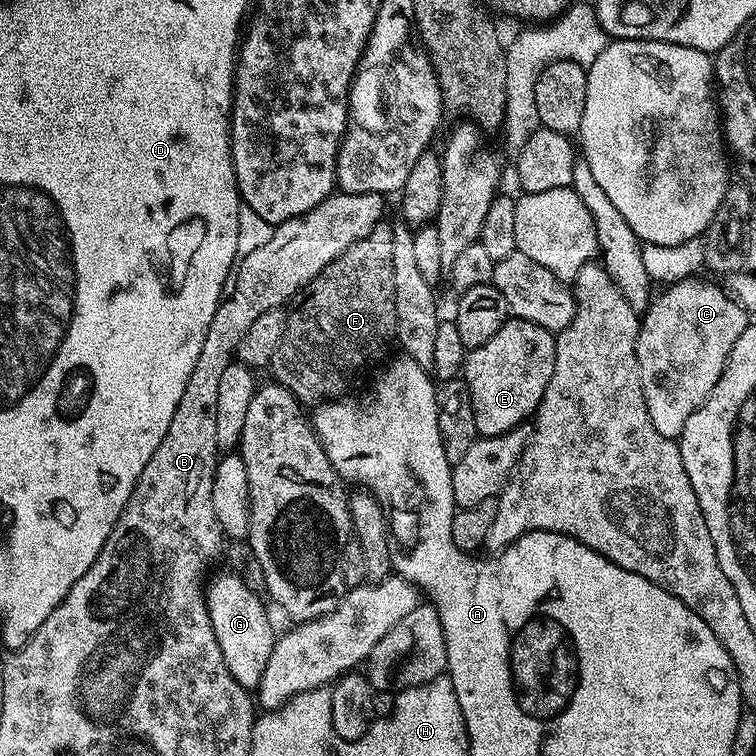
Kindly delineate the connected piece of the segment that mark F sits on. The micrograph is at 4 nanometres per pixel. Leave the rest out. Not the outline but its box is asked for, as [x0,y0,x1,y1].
[270,222,396,406]

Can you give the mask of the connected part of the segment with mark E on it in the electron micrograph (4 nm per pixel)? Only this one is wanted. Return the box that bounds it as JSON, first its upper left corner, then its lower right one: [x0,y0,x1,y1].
[462,318,556,436]

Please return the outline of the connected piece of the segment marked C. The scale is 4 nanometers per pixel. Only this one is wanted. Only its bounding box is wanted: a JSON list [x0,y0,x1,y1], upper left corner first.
[636,279,750,440]

